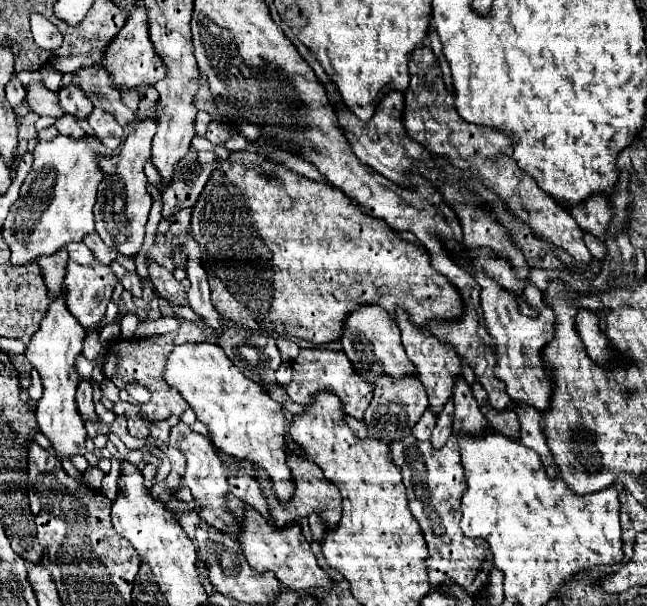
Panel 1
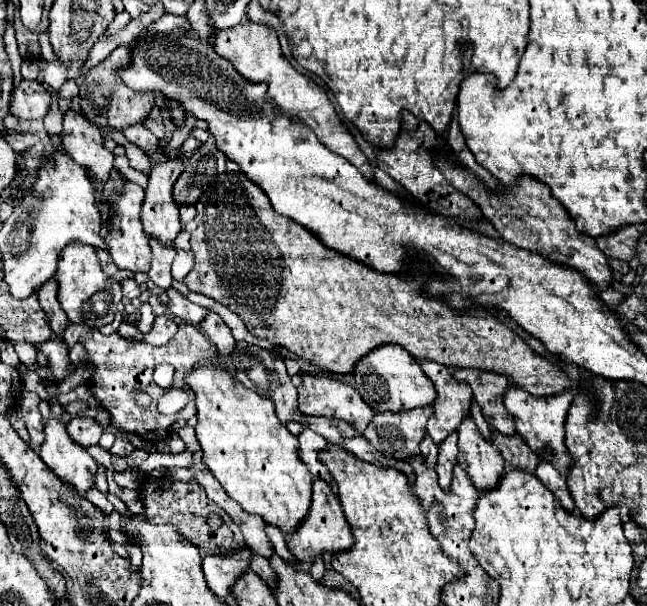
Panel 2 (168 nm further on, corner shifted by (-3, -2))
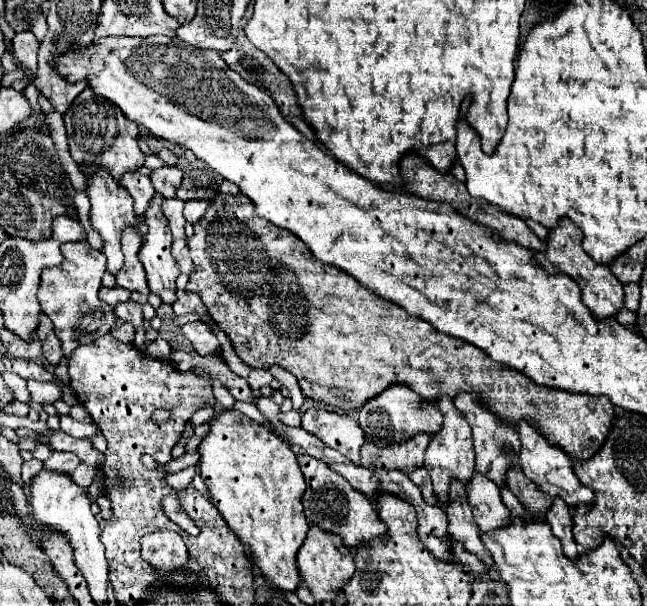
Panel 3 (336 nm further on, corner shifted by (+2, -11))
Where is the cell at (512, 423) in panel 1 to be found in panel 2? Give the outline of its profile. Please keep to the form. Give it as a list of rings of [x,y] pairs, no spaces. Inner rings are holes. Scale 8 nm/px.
[[[493,433],[493,445],[501,451],[505,463],[515,469],[533,473],[539,465],[539,457],[533,455],[533,451],[529,451],[529,447],[525,447],[525,441],[519,435],[513,435],[513,439],[509,439],[505,435]]]

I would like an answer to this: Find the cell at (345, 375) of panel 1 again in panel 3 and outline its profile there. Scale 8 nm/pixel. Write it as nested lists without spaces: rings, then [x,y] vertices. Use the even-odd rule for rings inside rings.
[[[306,410],[302,414],[302,428],[318,436],[328,448],[338,450],[352,462],[360,460],[360,446],[364,444],[366,436],[356,420],[346,412]]]

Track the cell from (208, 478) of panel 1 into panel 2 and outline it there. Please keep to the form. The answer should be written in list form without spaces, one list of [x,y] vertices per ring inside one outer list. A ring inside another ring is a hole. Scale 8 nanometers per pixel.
[[[253,553],[253,559],[251,559],[251,571],[257,573],[271,589],[277,587],[277,575],[275,571],[269,567],[269,561],[257,553]]]

